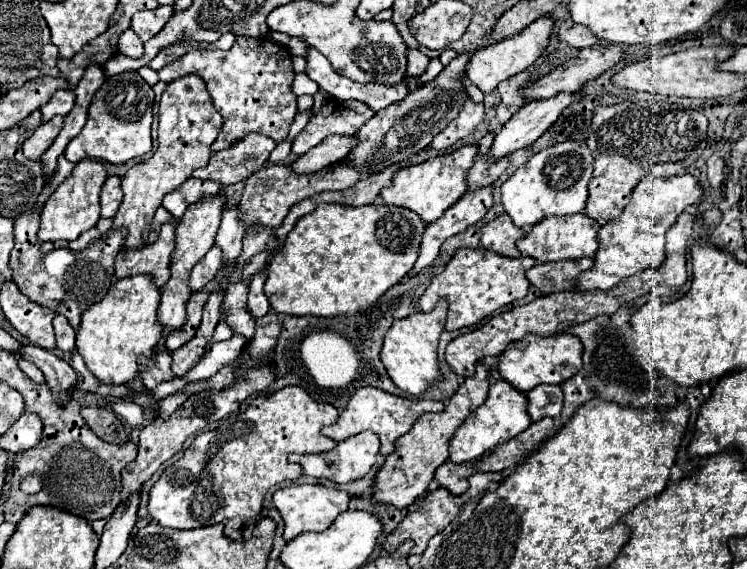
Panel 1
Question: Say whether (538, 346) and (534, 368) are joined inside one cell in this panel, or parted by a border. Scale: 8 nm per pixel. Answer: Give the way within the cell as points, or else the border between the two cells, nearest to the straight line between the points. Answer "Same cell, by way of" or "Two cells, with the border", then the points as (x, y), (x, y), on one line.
Same cell, by way of (534, 358)

